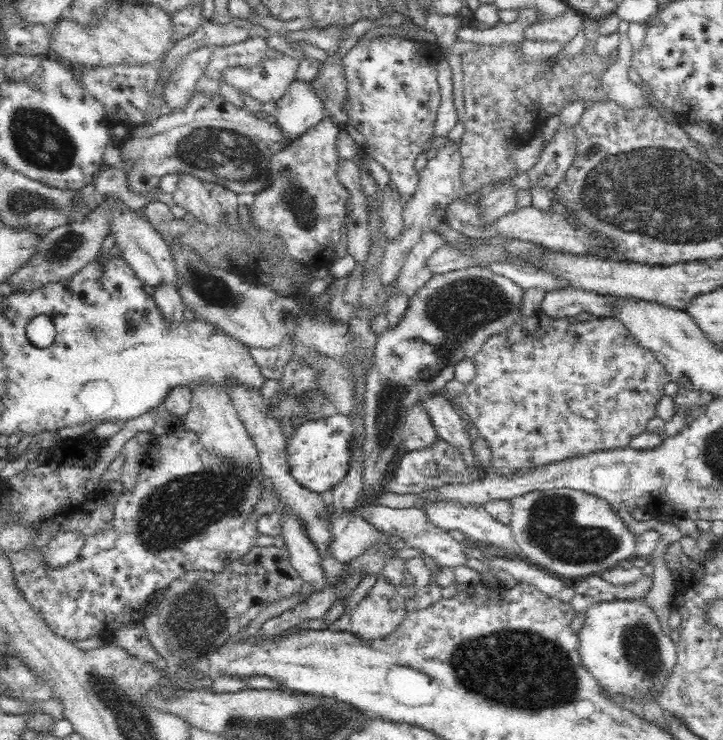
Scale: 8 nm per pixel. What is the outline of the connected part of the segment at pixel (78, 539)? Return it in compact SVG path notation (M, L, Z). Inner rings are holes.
M78 530L56 531L56 536L41 549L52 567L64 567L78 557L86 535Z

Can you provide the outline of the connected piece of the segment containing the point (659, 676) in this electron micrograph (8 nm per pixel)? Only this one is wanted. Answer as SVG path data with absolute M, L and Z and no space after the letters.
M643 598L614 599L591 606L578 631L578 656L598 686L605 692L632 700L641 710L644 700L656 700L669 685L677 660L677 640L662 628L652 607Z

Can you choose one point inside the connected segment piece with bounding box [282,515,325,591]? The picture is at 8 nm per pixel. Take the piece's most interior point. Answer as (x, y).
(305, 559)

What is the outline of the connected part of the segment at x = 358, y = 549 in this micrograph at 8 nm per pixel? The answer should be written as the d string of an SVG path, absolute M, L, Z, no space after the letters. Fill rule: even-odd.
M360 448L356 449L355 457L346 478L336 486L333 491L334 502L331 505L332 544L331 551L344 563L351 562L359 556L370 543L374 543L383 535L372 523L362 517L361 505L359 503L360 492L362 491L362 467L358 461Z

